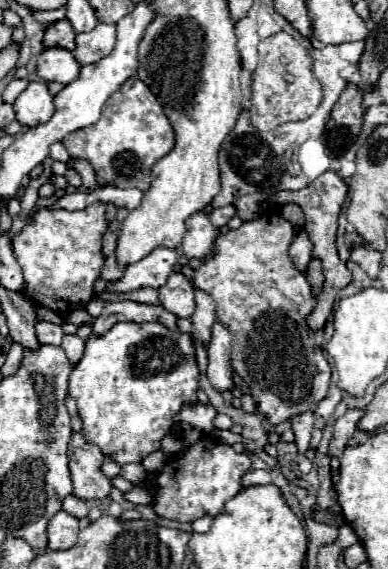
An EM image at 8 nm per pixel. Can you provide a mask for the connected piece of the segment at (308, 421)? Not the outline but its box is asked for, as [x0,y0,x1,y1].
[291,412,313,452]

